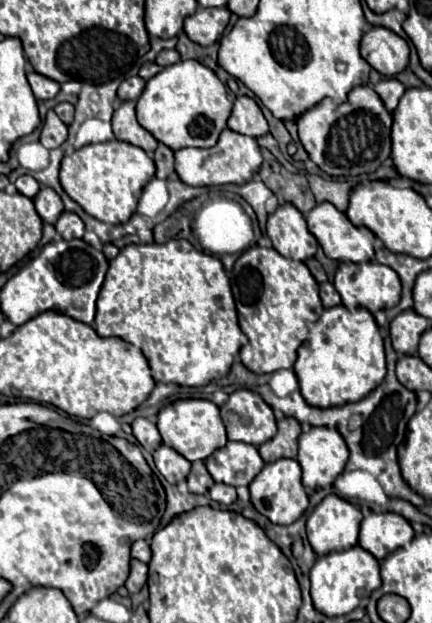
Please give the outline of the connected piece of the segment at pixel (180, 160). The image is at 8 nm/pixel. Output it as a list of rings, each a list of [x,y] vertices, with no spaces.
[[[230,128],[222,130],[218,144],[212,148],[180,148],[174,152],[176,172],[180,180],[188,186],[212,186],[212,184],[244,184],[258,172],[262,164],[262,154],[256,138],[232,132]]]

